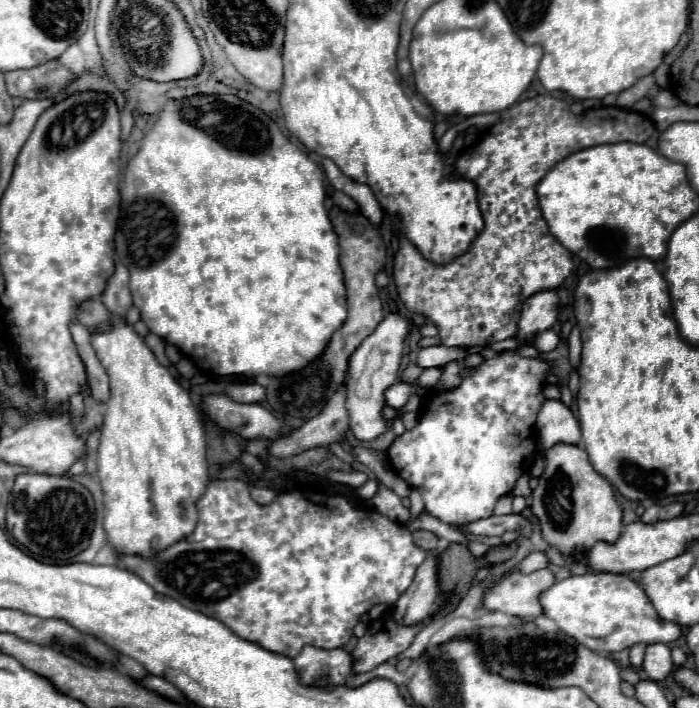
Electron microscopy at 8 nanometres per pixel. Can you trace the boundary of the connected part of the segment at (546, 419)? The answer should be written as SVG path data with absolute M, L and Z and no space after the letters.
M548 399L538 413L536 437L538 437L538 447L546 451L558 443L578 445L582 435L580 435L580 425L572 415L572 411L562 401Z

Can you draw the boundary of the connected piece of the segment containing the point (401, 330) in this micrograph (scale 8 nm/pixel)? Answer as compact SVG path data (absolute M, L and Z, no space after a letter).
M388 313L378 323L374 333L370 333L370 337L366 337L350 357L348 381L346 381L348 385L346 407L350 413L350 431L360 441L372 441L386 431L386 423L380 415L384 407L384 391L398 379L398 367L406 335L408 335L408 323L398 313Z

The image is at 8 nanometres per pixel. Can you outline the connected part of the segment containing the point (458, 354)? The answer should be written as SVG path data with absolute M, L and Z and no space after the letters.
M426 347L420 349L418 357L416 357L416 365L418 367L444 367L448 361L460 361L466 355L466 351L462 347Z

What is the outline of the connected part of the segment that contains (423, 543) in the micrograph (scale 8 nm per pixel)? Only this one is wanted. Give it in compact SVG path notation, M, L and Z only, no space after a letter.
M420 529L420 531L414 531L412 537L414 537L414 543L422 549L436 549L436 535L434 533Z

